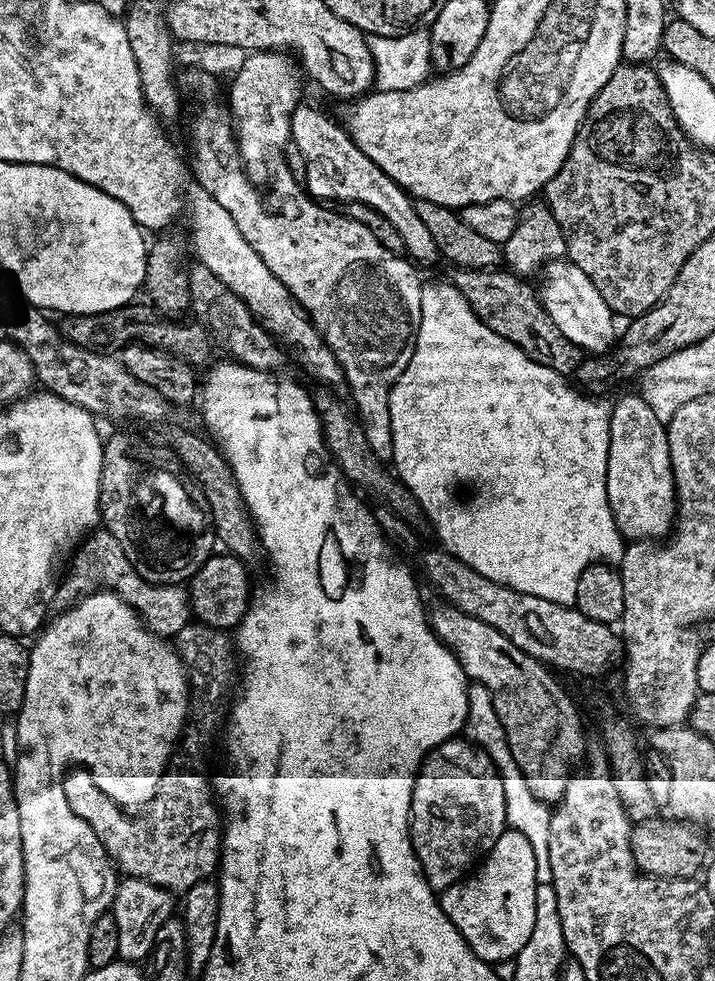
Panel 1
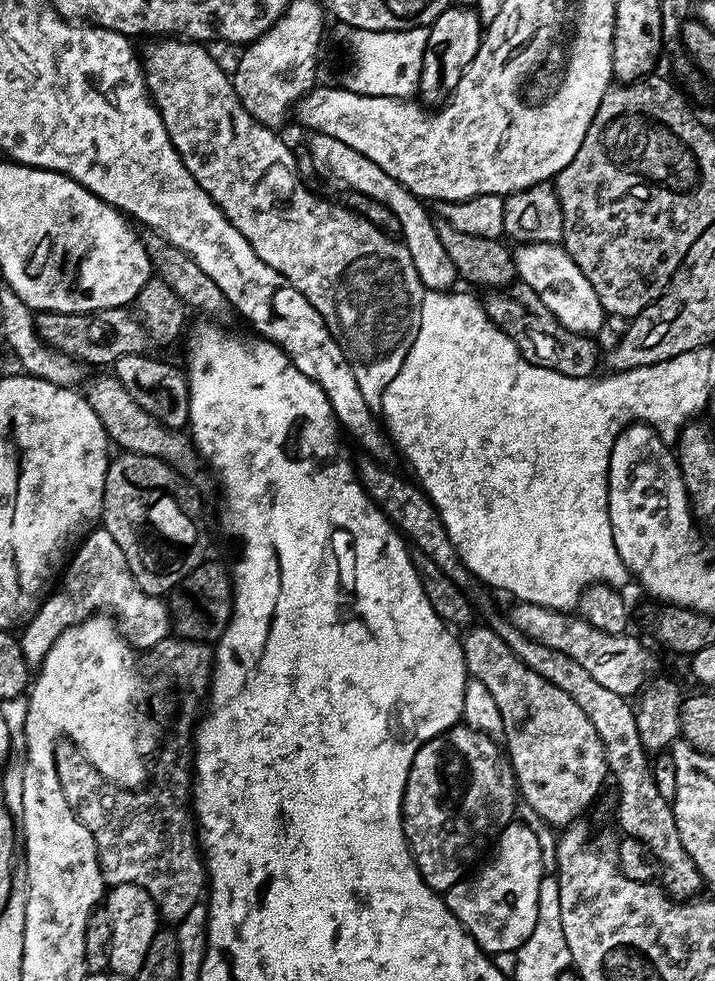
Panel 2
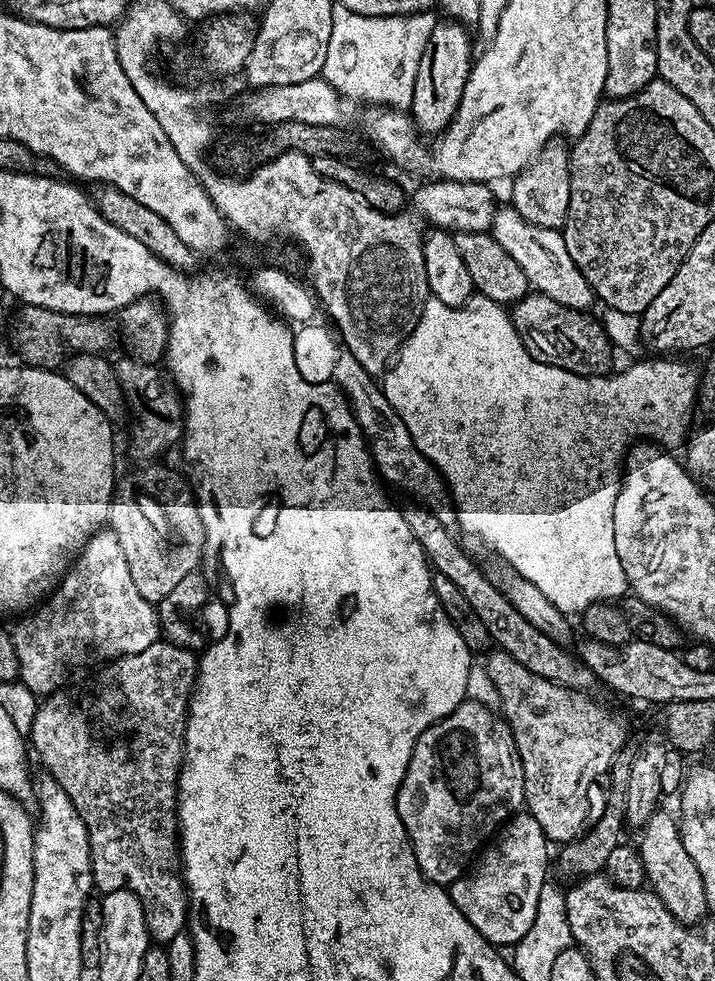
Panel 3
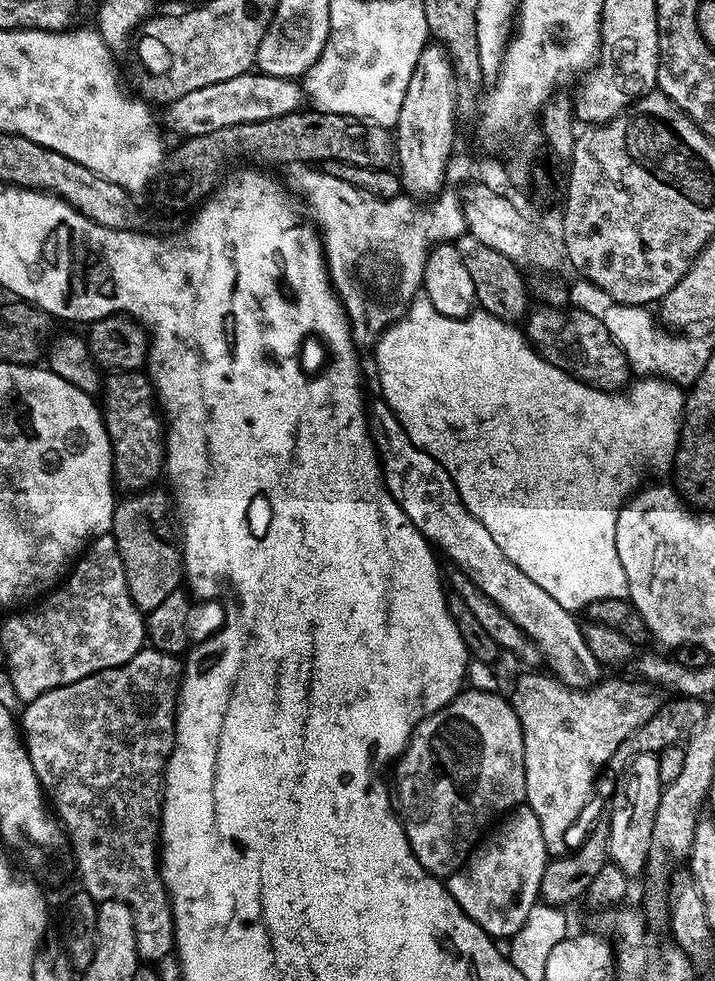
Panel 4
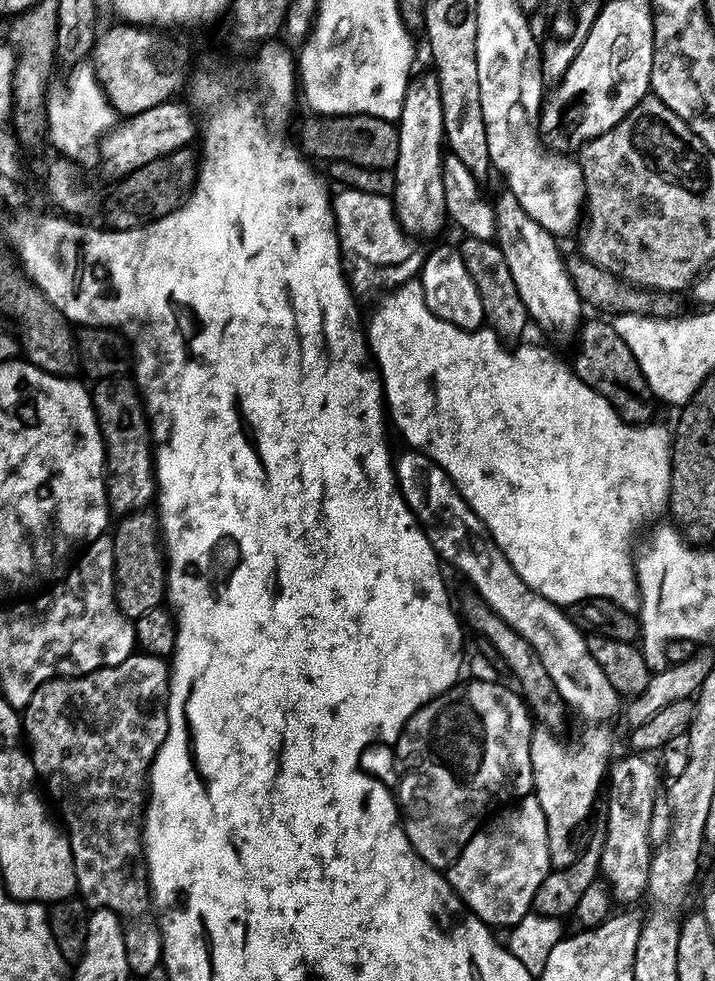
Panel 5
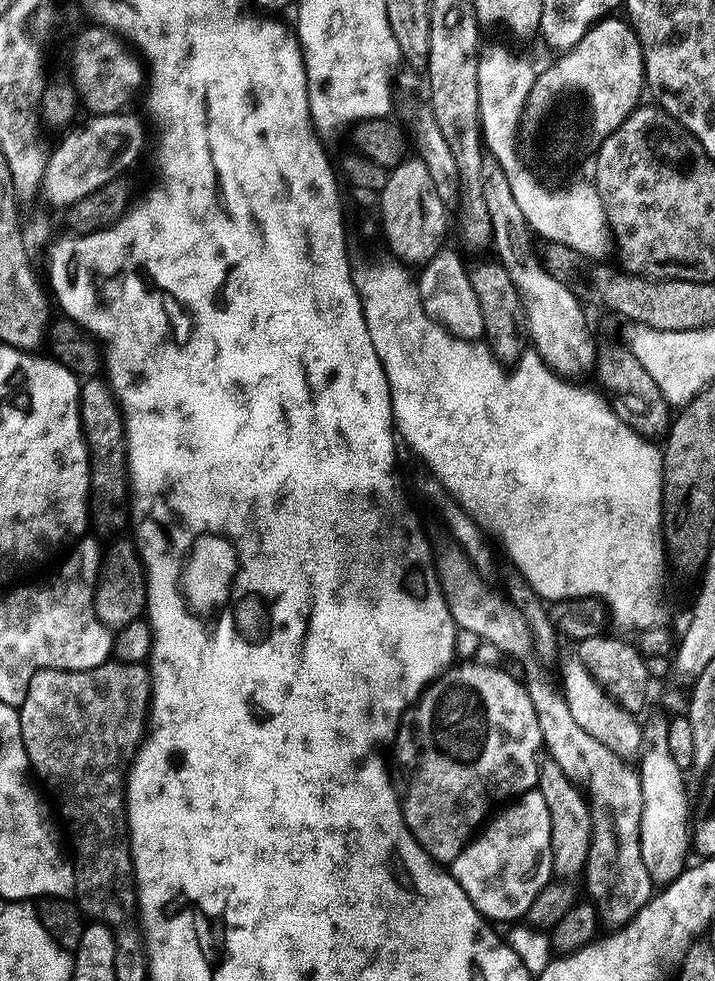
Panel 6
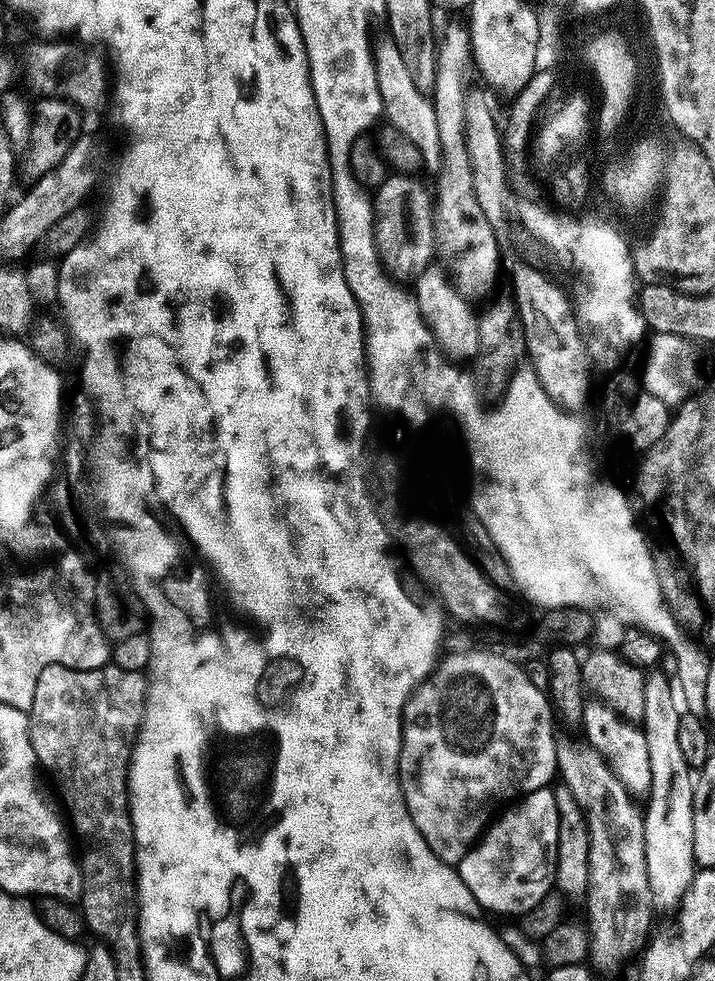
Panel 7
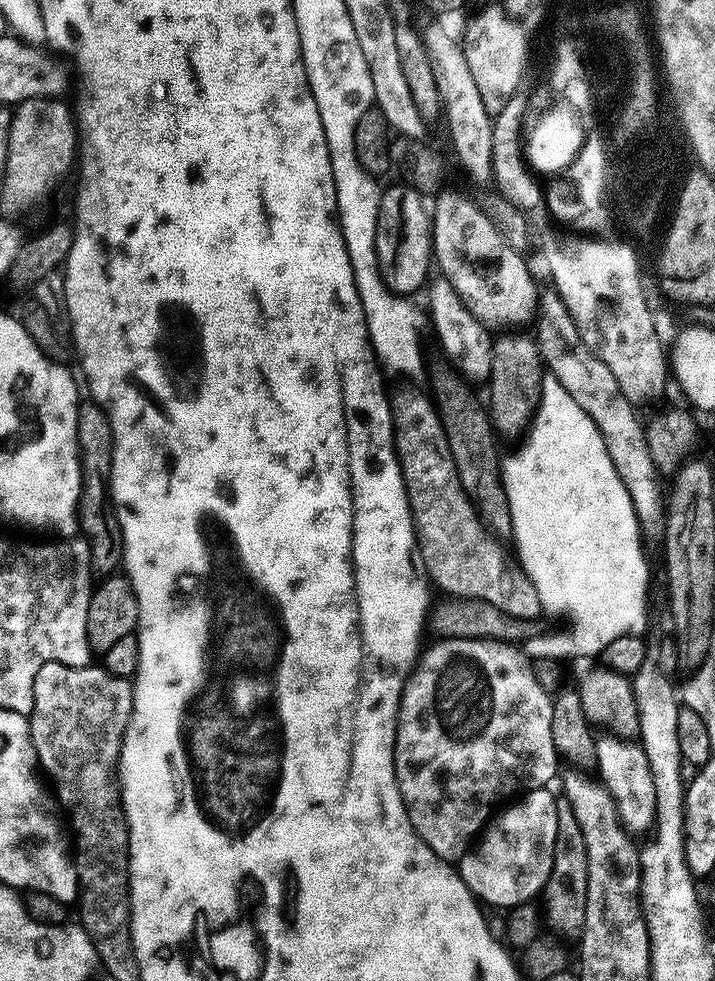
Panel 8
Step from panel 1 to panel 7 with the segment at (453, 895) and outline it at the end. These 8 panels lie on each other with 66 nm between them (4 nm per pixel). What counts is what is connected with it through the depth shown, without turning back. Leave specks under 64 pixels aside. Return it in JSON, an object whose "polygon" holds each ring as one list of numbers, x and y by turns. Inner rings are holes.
{"polygon":[[549,787,539,788,504,810,460,859,458,871,485,913,501,912,520,918,554,888,558,846,556,796]]}

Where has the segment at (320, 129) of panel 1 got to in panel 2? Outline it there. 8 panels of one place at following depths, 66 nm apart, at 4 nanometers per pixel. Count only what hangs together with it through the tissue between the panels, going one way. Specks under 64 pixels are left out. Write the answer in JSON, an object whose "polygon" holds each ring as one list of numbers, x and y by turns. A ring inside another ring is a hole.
{"polygon":[[316,134,308,144,308,152,312,160,324,172,329,172,336,180,341,180,353,193,368,195,380,203,384,203,394,212,398,218,400,227,399,235,404,245,410,250,410,258,414,262,414,270,418,270,418,278,424,283,429,292,447,292,458,280,455,263,450,260,446,249,438,238,438,230,435,229,433,214,428,213,429,205,420,197,415,196,410,190,406,190,382,166,374,166,370,158,358,154,358,150,350,150,346,142,338,142,338,138,330,138]]}

